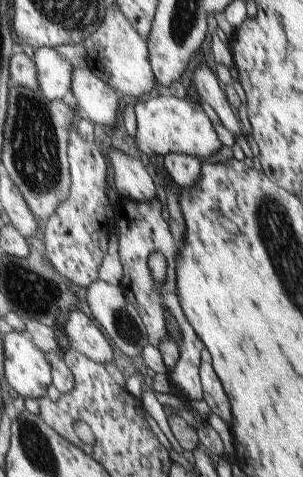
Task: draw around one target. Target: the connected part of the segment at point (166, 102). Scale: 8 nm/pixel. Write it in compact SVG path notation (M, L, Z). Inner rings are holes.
M155 93L133 103L137 116L135 143L141 152L148 156L184 153L204 161L223 146L215 125L212 125L204 109L192 101L186 101L186 98L178 99L169 93Z

